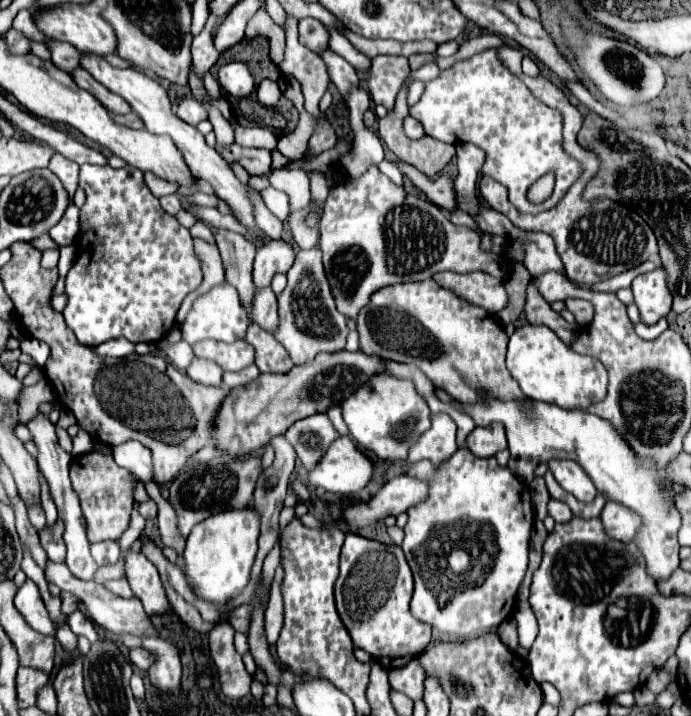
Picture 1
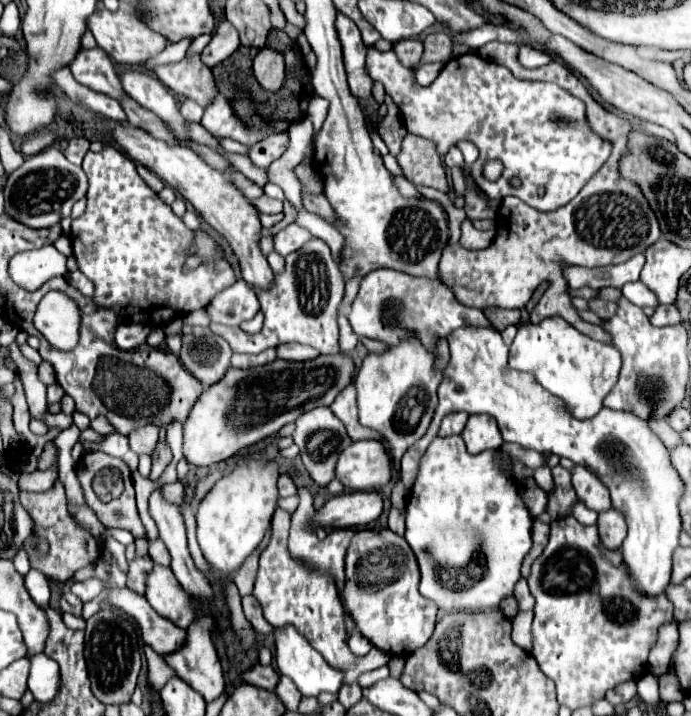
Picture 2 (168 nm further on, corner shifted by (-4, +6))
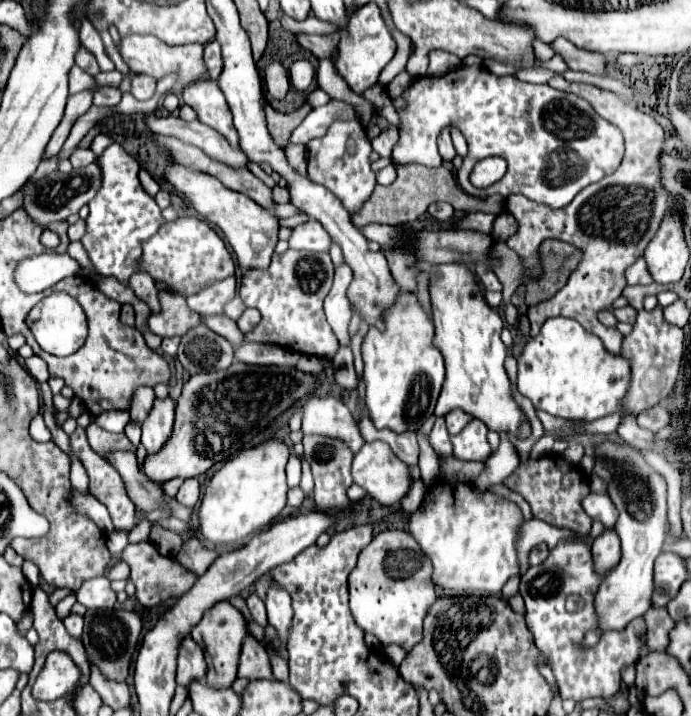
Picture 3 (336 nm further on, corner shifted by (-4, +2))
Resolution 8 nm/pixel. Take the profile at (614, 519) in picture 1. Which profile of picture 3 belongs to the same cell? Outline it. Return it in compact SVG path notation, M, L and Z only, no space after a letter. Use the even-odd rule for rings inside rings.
M606 529L600 537L592 541L592 557L596 573L606 575L620 561L620 537L614 529Z

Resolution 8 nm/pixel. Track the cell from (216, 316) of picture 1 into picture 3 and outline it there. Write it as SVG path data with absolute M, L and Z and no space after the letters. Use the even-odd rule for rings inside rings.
M236 295L232 301L228 301L228 307L224 309L224 315L230 317L230 319L234 319L234 321L238 321L238 317L244 313L244 309L246 309L246 307L242 307L240 297Z

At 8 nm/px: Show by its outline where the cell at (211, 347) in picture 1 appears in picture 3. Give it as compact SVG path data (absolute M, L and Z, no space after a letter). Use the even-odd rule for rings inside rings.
M288 249L282 255L272 257L268 269L250 269L240 283L240 297L246 307L254 307L262 313L262 321L250 333L244 343L276 343L290 351L332 359L340 347L332 327L326 323L322 301L328 295L334 279L334 265L328 253L310 253Z

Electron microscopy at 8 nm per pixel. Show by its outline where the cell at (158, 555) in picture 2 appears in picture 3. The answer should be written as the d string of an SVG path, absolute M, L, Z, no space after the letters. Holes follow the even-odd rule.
M190 541L186 543L180 553L174 557L174 561L178 561L184 569L188 569L190 573L194 573L196 577L200 577L216 559L216 551L206 549L200 541Z

